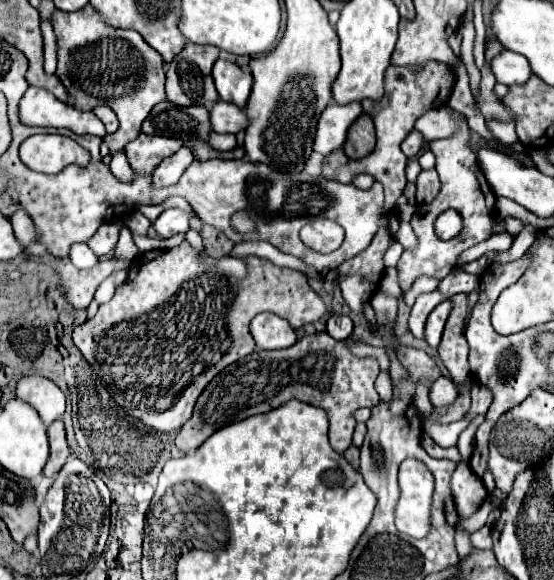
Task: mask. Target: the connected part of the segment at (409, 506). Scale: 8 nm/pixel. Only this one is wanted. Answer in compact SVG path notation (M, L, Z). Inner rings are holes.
M404 459L400 465L400 501L396 507L396 527L400 535L422 539L430 531L430 503L434 477L418 459Z

